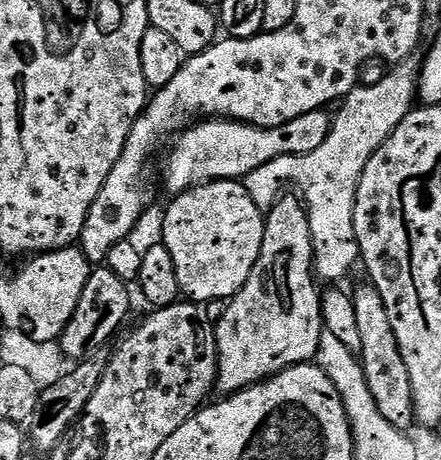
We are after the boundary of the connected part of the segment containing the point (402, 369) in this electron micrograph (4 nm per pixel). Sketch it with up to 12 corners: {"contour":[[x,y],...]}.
{"contour":[[370,282],[350,298],[359,365],[389,426],[416,423],[409,369],[385,298]]}

